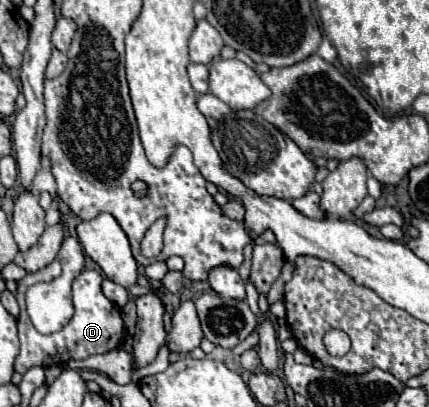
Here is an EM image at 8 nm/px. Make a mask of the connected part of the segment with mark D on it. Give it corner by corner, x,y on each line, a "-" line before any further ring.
54,259
46,269
26,275
24,279
20,279
18,285
18,305
20,305
20,317
18,317
18,337
20,337
20,353
16,357
16,371
20,375
24,375
30,367
48,367
48,365
60,365
62,361
68,359
86,359
90,355
96,353
108,353
110,349
116,349
120,345
120,339
124,335
124,327
122,327
122,317
120,317
120,309
108,301
100,289
102,283
102,275
94,269
84,269
72,283
72,299
74,299
74,315
68,321
66,327
62,327
56,333
50,335
42,335
34,329
28,313
26,313
26,289
36,285
36,283
48,283
52,279
56,279
62,273
60,261

